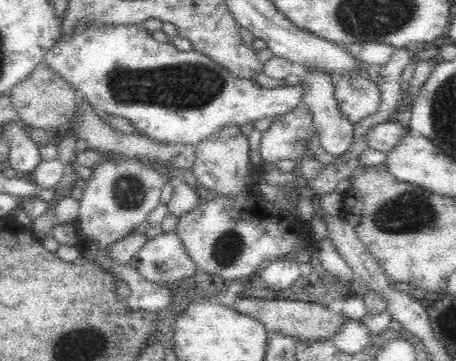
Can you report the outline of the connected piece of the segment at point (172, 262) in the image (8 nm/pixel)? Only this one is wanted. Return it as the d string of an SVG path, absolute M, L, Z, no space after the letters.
M175 231L160 233L145 241L128 264L143 279L158 284L181 284L190 281L197 271Z

